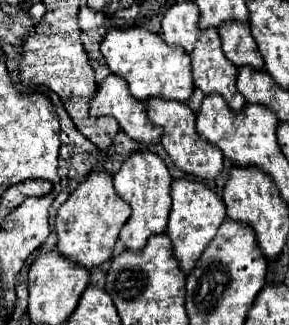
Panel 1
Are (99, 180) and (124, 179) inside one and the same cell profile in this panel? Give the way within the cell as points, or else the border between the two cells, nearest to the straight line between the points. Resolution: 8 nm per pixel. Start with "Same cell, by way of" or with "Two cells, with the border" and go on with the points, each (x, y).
Two cells, with the border (112, 175), (112, 181), (114, 184), (115, 192), (131, 207), (131, 215), (129, 216), (127, 223), (123, 226), (123, 228), (121, 228), (119, 239)

